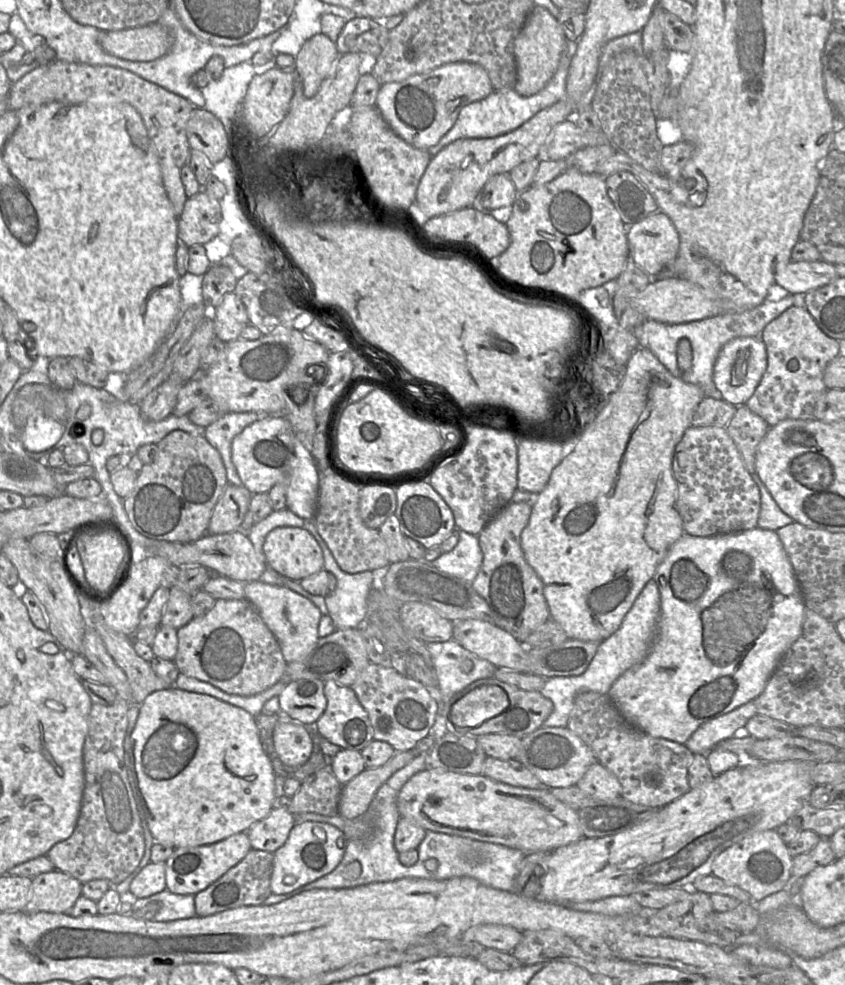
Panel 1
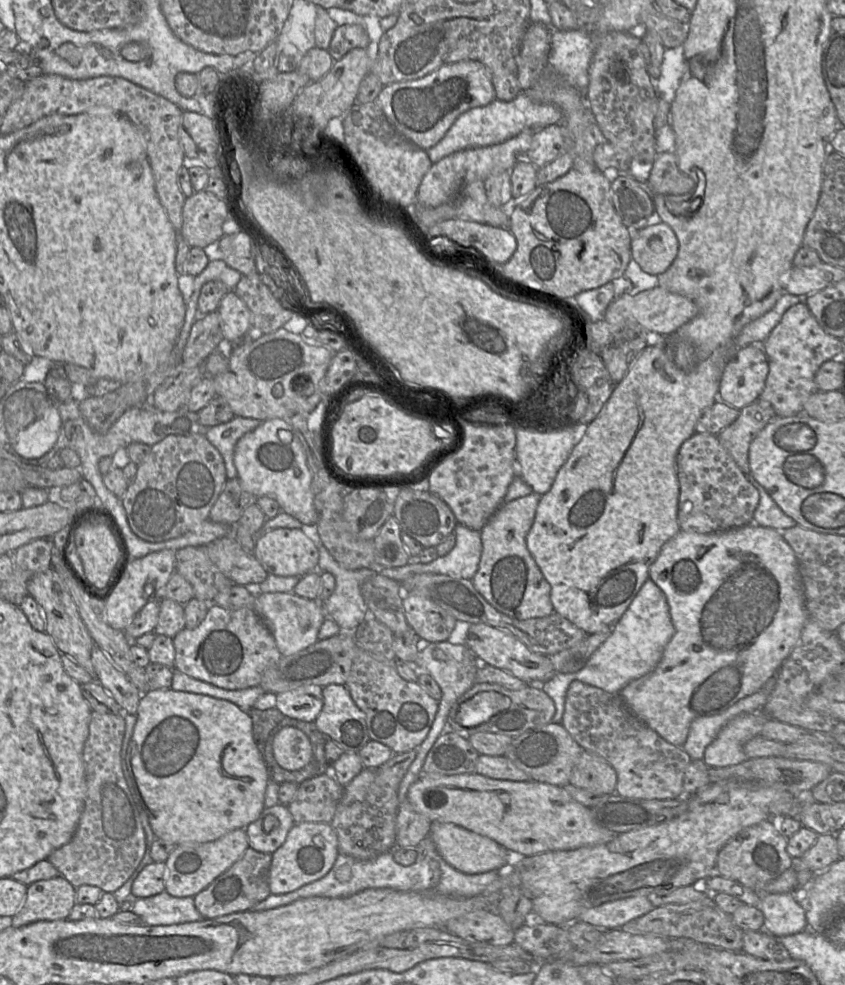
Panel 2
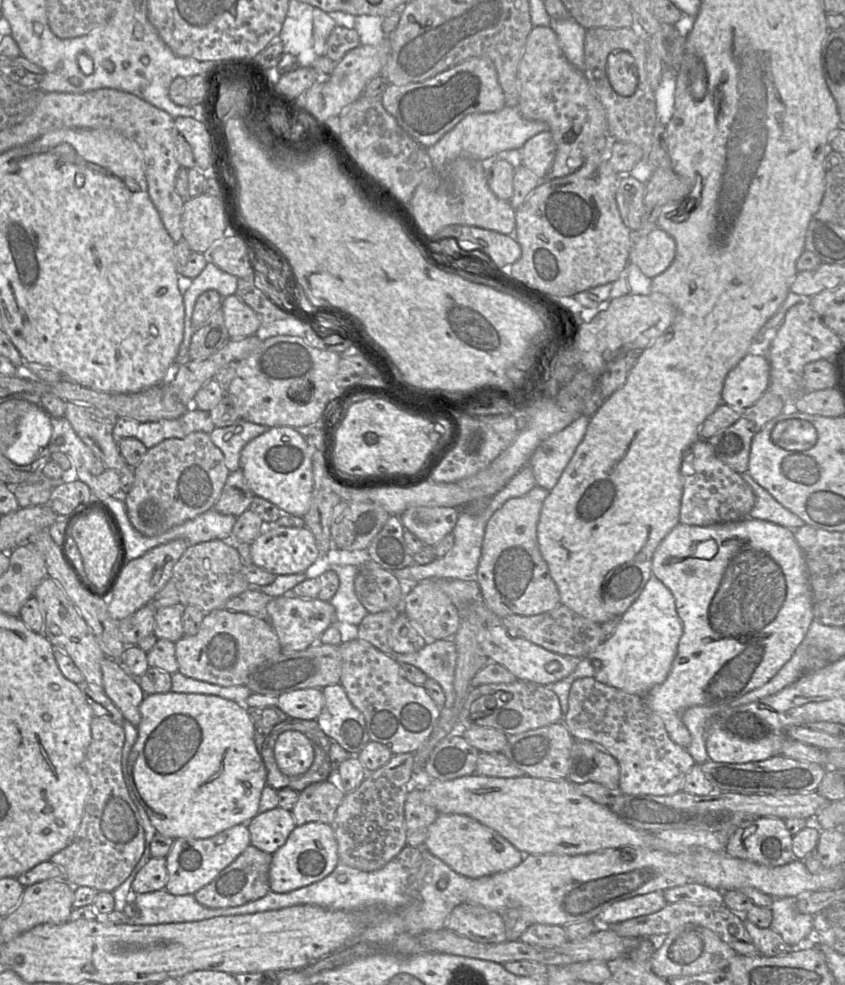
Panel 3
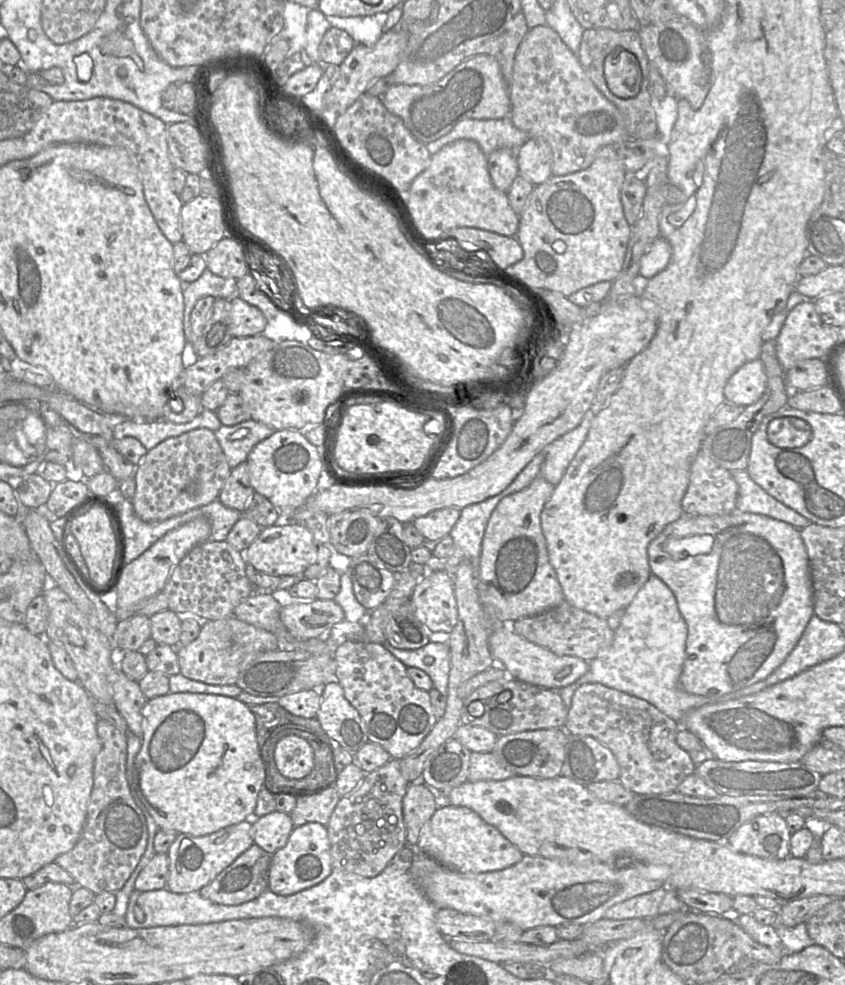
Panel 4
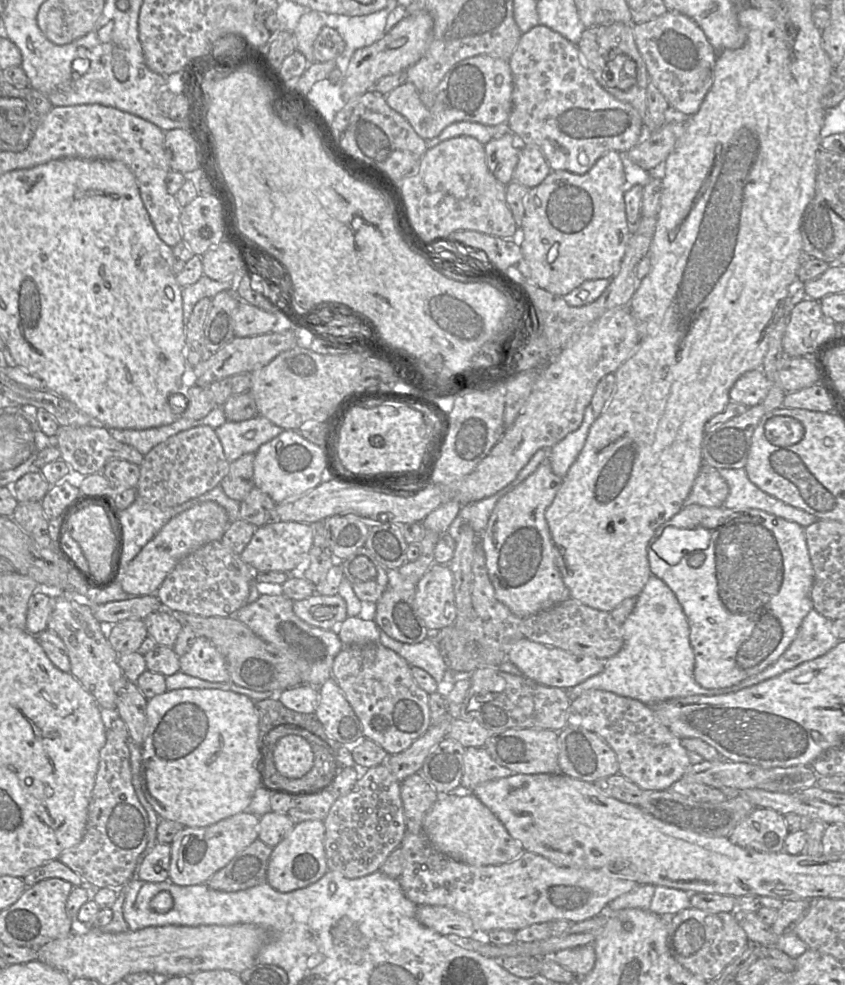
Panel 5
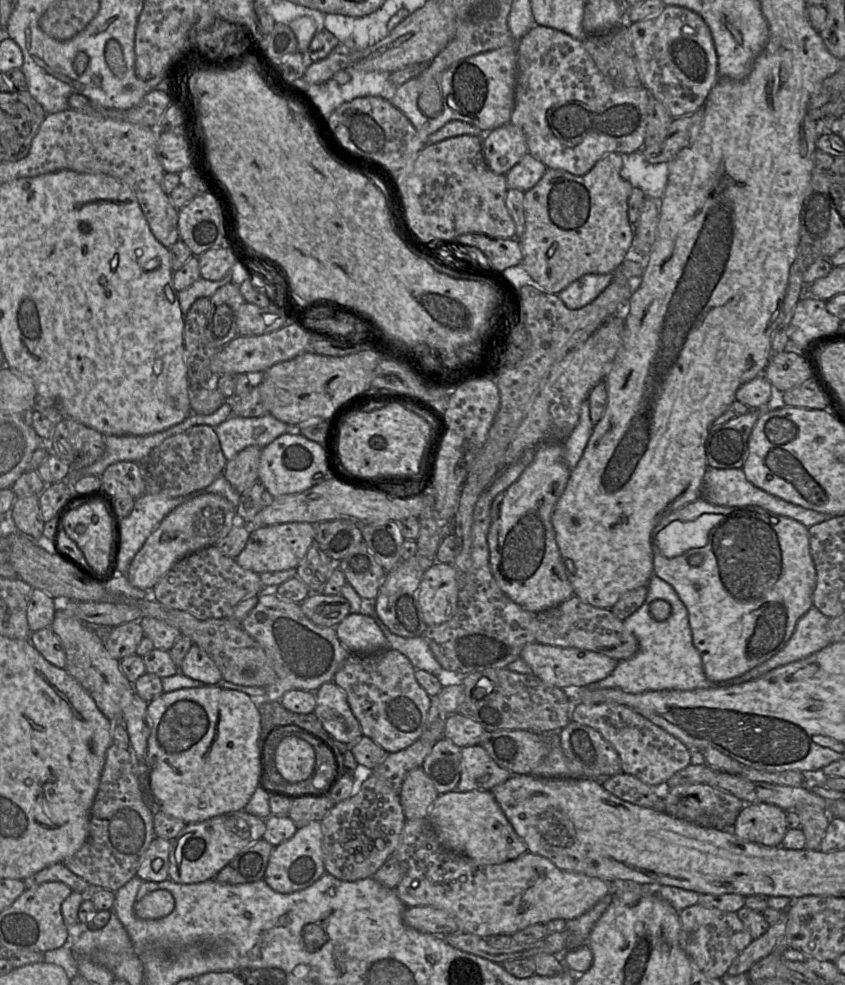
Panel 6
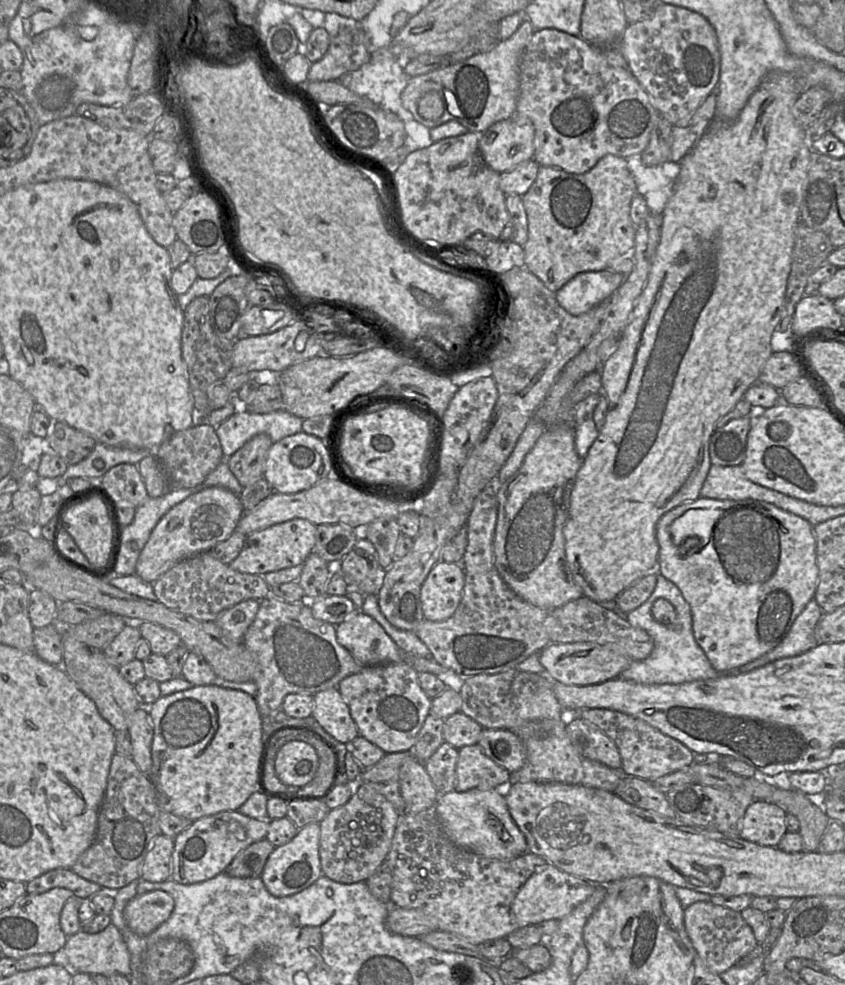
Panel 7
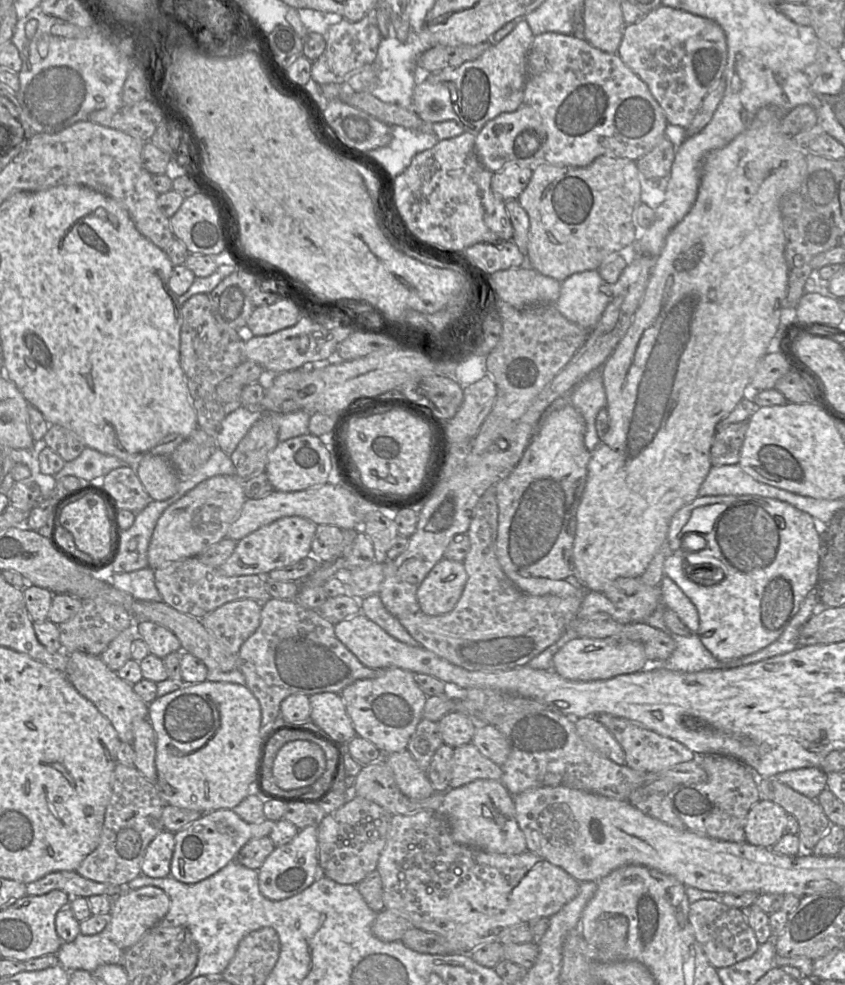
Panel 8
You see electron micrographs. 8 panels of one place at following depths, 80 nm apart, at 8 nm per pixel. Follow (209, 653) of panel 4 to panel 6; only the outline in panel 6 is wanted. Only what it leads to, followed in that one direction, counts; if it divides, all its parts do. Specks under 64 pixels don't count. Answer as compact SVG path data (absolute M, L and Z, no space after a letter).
M195 644L184 657L179 672L205 685L215 685L223 678L212 658Z

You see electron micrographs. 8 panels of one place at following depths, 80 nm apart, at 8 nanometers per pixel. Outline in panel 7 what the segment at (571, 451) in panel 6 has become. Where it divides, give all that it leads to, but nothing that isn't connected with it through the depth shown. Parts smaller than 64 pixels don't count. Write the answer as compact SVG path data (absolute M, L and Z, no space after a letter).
M591 394L574 408L574 443L576 452L581 459L586 457L589 448L599 434L593 420L593 413L599 398L600 394Z

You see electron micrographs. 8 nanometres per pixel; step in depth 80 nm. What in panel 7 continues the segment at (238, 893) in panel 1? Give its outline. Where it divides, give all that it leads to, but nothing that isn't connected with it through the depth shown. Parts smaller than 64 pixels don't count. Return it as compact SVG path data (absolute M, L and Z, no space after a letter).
M267 838L255 842L237 854L225 872L238 878L258 877L274 848Z

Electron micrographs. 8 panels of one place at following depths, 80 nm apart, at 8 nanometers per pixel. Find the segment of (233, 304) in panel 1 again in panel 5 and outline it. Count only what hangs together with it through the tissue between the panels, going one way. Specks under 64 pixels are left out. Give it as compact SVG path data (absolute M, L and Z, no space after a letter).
M240 301L233 315L234 336L248 337L269 333L276 321L276 314Z

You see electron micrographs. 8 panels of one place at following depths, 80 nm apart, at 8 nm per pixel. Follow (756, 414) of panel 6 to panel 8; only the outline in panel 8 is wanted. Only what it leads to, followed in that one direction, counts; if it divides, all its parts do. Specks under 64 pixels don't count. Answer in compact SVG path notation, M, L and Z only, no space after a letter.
M737 422L715 433L711 446L712 466L738 464L747 422Z

